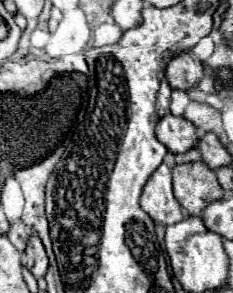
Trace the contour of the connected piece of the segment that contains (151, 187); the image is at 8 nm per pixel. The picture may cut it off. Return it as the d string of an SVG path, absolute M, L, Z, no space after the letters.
M161 164L147 180L141 194L141 208L161 224L175 224L183 220L181 204L175 200L171 190L171 168Z

